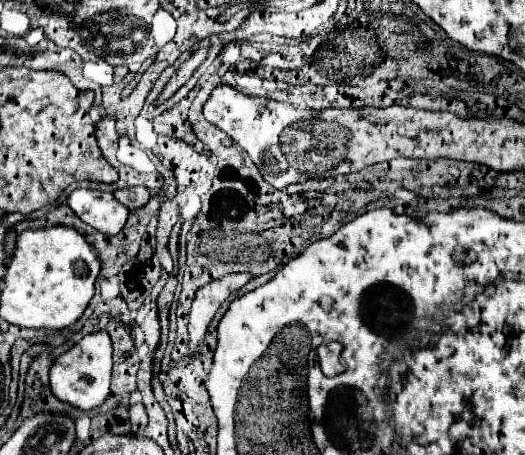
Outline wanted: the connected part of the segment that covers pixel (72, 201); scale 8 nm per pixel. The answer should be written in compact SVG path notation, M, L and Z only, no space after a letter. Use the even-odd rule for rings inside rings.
M77 188L71 192L67 202L85 224L103 234L117 234L129 216L129 208L117 202L111 192Z

